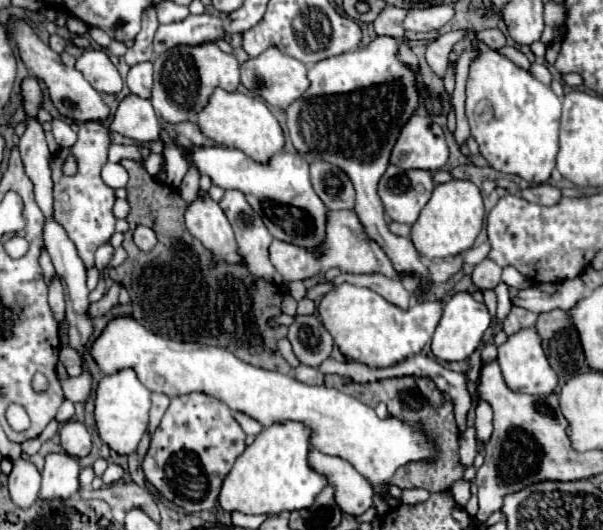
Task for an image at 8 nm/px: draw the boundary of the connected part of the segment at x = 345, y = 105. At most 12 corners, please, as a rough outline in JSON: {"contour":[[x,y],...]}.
{"contour":[[398,38],[314,64],[286,110],[296,150],[350,176],[354,212],[416,298],[432,282],[388,230],[378,180],[420,108]]}

